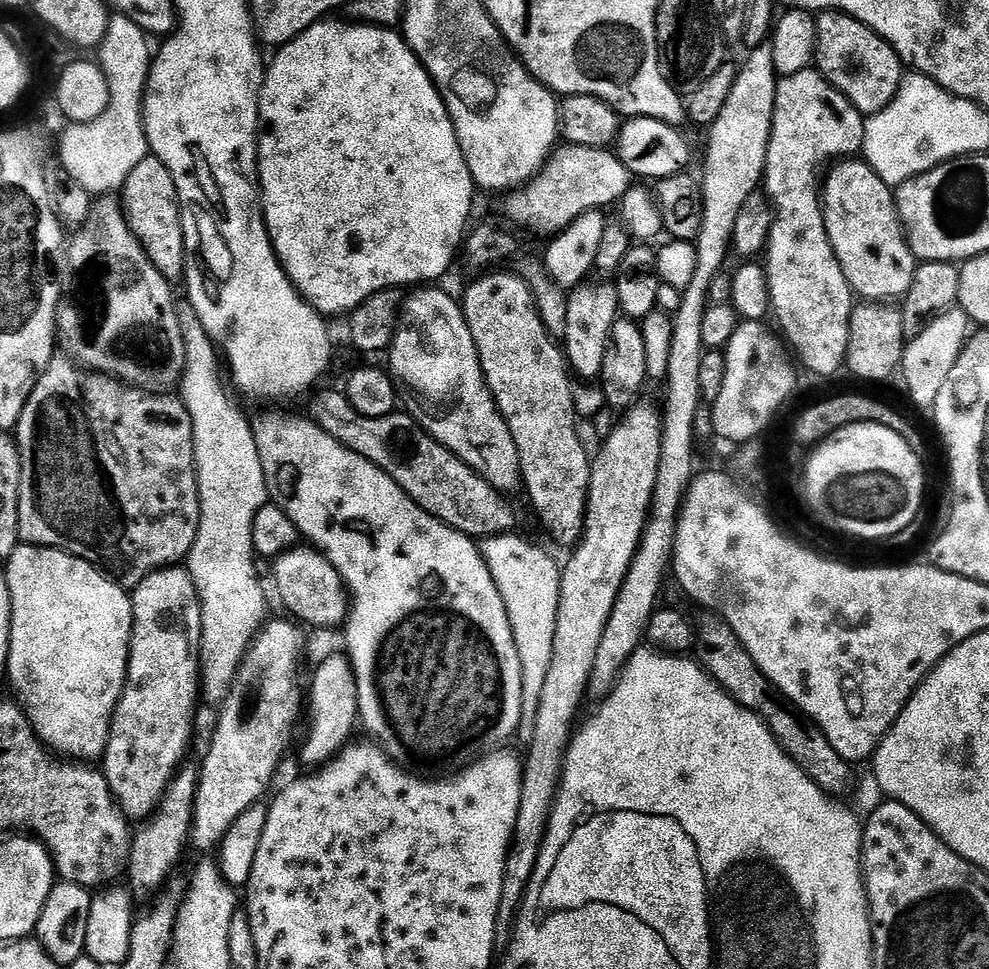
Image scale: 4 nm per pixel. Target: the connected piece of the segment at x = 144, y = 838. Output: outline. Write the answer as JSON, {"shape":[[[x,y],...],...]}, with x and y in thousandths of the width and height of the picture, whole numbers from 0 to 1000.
{"shape":[[[190,791],[183,792],[173,811],[168,815],[162,833],[154,839],[152,845],[145,851],[143,859],[139,858],[133,865],[133,880],[129,886],[127,908],[133,911],[131,921],[139,930],[149,925],[157,926],[171,911],[174,895],[186,883],[194,861],[194,846],[198,842],[198,810],[200,801],[193,797]]]}

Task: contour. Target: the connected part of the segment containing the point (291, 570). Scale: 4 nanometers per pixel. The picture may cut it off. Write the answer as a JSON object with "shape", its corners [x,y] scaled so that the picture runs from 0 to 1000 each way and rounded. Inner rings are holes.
{"shape":[[[300,563],[278,575],[276,582],[279,582],[275,586],[279,593],[279,611],[300,641],[312,649],[343,649],[351,641],[354,631],[352,609],[340,585],[327,572],[314,563]]]}

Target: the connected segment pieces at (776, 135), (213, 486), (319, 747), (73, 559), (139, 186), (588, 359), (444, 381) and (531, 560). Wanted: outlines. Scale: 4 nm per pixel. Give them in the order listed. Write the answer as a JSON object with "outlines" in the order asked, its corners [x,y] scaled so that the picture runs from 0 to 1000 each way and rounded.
{"outlines":[[[[824,69],[788,79],[770,187],[771,197],[783,212],[783,222],[770,272],[777,289],[779,322],[782,327],[785,325],[789,333],[788,342],[792,350],[799,359],[801,354],[800,362],[803,367],[805,362],[806,367],[804,370],[809,370],[819,383],[829,388],[843,387],[854,375],[857,366],[857,336],[863,317],[861,296],[857,293],[855,283],[851,283],[851,275],[835,241],[829,169],[836,170],[850,163],[865,162],[874,152],[874,126],[872,117]]],[[[189,312],[179,313],[180,332],[184,336],[184,345],[186,346],[186,356],[188,357],[188,369],[186,370],[186,387],[182,389],[180,397],[180,408],[186,414],[188,423],[191,424],[191,429],[195,438],[195,464],[196,473],[198,474],[198,489],[199,502],[202,507],[202,542],[199,547],[199,554],[196,555],[195,566],[191,569],[188,575],[188,585],[192,596],[196,596],[196,605],[202,614],[202,628],[204,630],[204,650],[206,651],[206,658],[204,662],[204,702],[214,714],[232,713],[233,708],[239,705],[239,696],[243,692],[243,684],[247,682],[247,677],[251,673],[251,668],[255,666],[255,659],[262,654],[263,649],[267,647],[269,641],[272,639],[271,633],[271,615],[267,612],[267,607],[263,604],[263,590],[259,587],[261,575],[257,568],[257,535],[261,530],[261,526],[266,520],[272,519],[273,513],[271,510],[271,498],[267,492],[265,485],[265,473],[261,469],[261,460],[259,453],[255,447],[255,433],[252,430],[247,430],[247,425],[234,413],[233,410],[226,406],[226,392],[222,389],[221,380],[224,380],[224,367],[217,355],[208,345],[208,341],[204,336],[204,332],[200,328],[200,324],[196,320],[196,316]]],[[[347,672],[332,677],[320,689],[315,698],[315,744],[311,747],[311,761],[303,772],[303,784],[308,788],[308,794],[323,795],[343,778],[357,763],[356,754],[362,751],[364,734],[362,733],[362,704],[358,700],[356,684]]],[[[20,559],[12,574],[6,578],[6,589],[12,618],[12,653],[10,654],[6,701],[12,705],[12,710],[16,713],[15,725],[19,727],[26,741],[30,741],[46,772],[52,774],[58,781],[72,782],[77,786],[100,785],[104,781],[111,762],[113,738],[121,727],[121,717],[124,716],[125,706],[129,703],[129,676],[131,676],[133,666],[134,642],[132,614],[116,598],[106,593],[98,583],[84,578],[82,574],[72,574],[70,570],[62,570],[60,566],[37,566],[34,561]]],[[[151,159],[131,175],[123,195],[123,214],[129,224],[129,232],[134,241],[142,247],[146,261],[152,270],[171,291],[182,291],[186,288],[188,275],[188,254],[186,253],[186,234],[182,224],[182,205],[172,184],[172,175],[160,162]]],[[[609,290],[611,291],[607,293],[592,291],[575,302],[572,341],[568,344],[568,359],[575,379],[581,387],[586,386],[588,389],[599,390],[599,392],[604,391],[607,387],[612,365],[615,363],[620,332],[625,329],[627,324],[622,292]]],[[[441,295],[426,296],[410,314],[407,311],[391,379],[407,399],[410,396],[418,405],[412,424],[433,449],[491,493],[495,502],[511,510],[525,509],[528,492],[524,462],[493,400],[466,311],[437,296]]],[[[523,551],[494,553],[488,558],[489,578],[512,621],[520,660],[526,672],[531,699],[549,704],[560,675],[562,635],[566,625],[567,583],[542,561]]]]}

